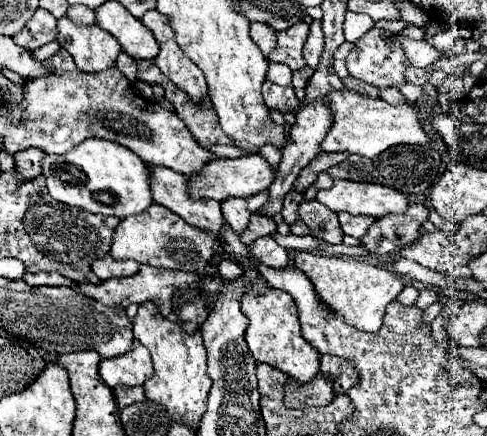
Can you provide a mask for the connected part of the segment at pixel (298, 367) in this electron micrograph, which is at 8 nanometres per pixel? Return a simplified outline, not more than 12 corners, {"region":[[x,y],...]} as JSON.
{"region":[[244,295],[246,345],[298,383],[318,373],[294,299]]}

